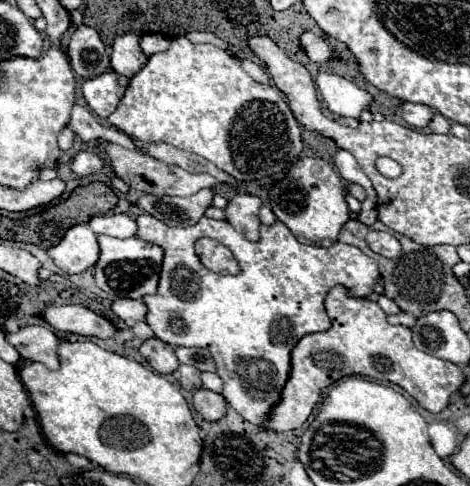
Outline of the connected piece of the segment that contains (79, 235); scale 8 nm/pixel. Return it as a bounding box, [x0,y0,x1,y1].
[48,224,100,274]

